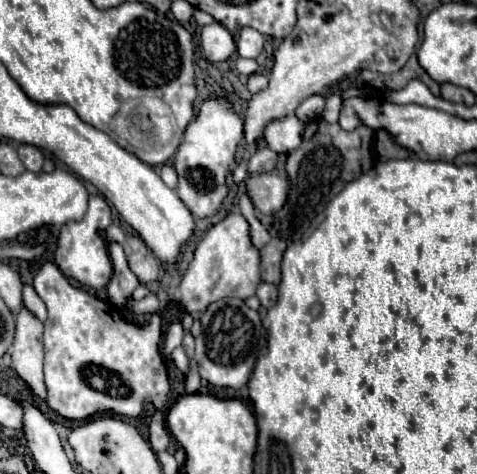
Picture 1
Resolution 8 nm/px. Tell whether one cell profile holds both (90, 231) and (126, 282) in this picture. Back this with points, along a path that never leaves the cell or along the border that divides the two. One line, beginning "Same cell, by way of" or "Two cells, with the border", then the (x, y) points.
Two cells, with the border (106, 288), (113, 274), (111, 258), (109, 257), (108, 252), (108, 243)

